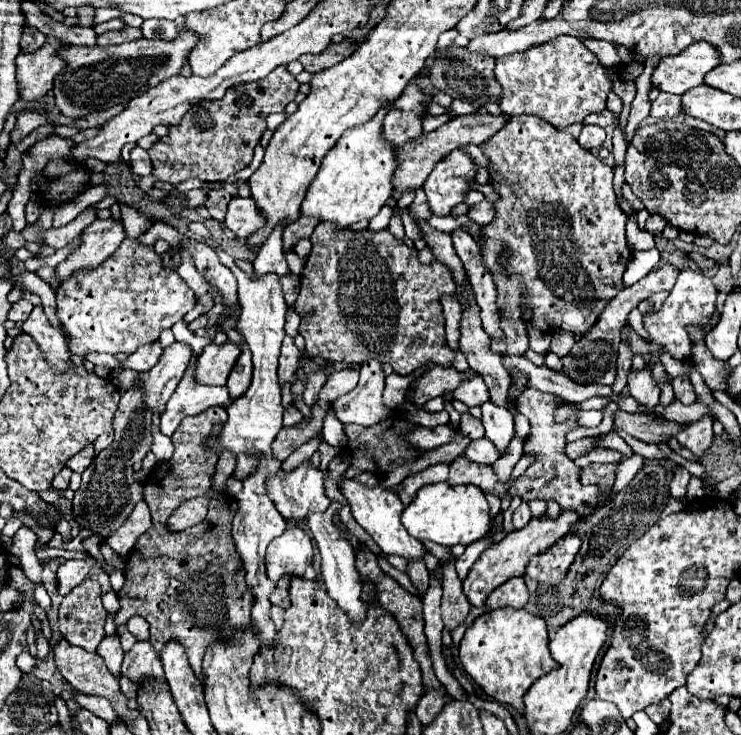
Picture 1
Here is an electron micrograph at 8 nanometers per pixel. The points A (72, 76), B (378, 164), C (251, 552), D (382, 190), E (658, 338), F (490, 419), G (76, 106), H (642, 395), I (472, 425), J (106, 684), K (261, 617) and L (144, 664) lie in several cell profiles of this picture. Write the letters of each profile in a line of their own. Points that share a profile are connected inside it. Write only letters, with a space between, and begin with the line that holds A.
A G
B D
C K
E
F
H
I
J
L

